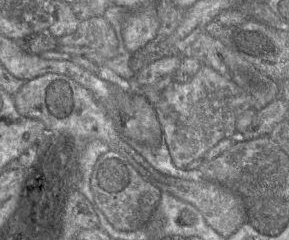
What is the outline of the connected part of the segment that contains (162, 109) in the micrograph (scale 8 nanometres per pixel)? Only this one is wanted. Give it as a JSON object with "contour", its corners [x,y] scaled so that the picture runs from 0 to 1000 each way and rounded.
{"contour":[[[699,267],[657,338],[595,338],[571,363],[554,388],[554,417],[529,446],[595,675],[612,700],[637,704],[768,579],[820,563],[817,500],[844,463],[875,450],[875,408],[817,346]]]}

